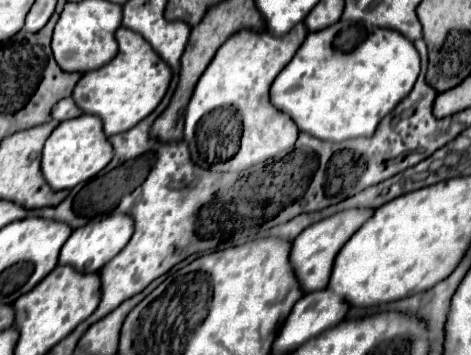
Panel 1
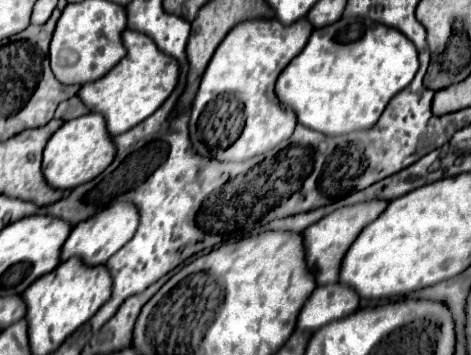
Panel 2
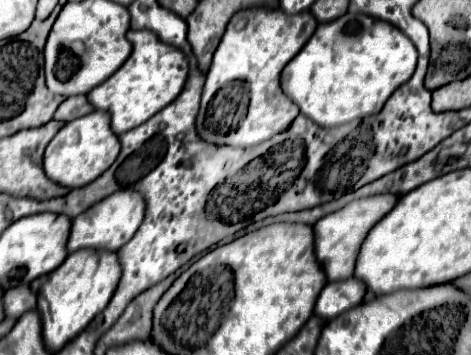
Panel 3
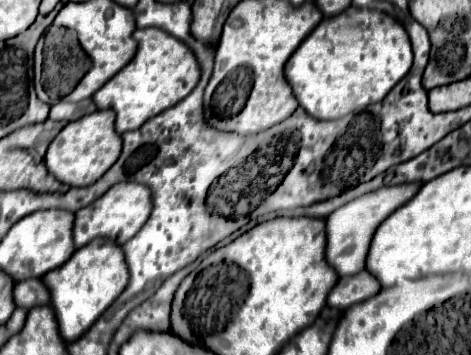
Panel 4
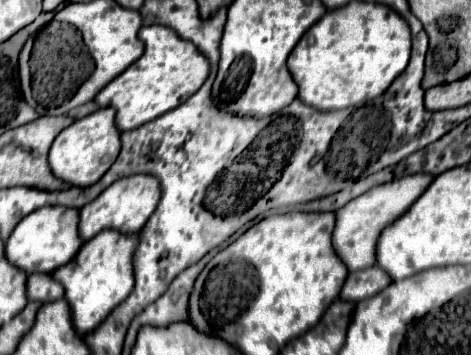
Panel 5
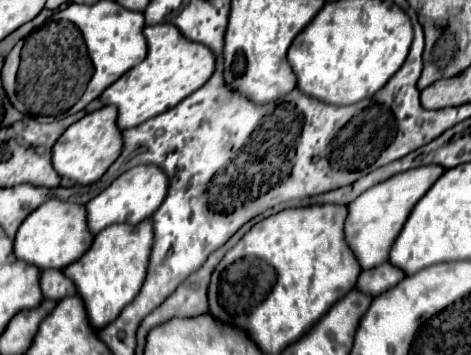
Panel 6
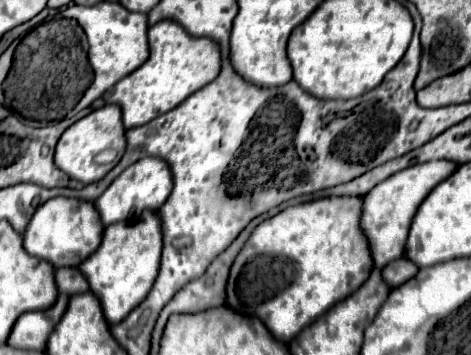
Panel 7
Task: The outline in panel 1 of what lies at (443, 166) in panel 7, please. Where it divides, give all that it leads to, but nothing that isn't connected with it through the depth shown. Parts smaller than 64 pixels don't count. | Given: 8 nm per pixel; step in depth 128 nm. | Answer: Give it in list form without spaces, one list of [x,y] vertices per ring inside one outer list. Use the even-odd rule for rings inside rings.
[[[352,208],[338,214],[332,214],[330,218],[324,218],[312,226],[308,226],[300,236],[292,242],[292,268],[304,288],[304,292],[322,290],[328,286],[330,272],[334,266],[334,258],[340,252],[340,248],[352,238],[352,234],[374,214],[372,208]]]

